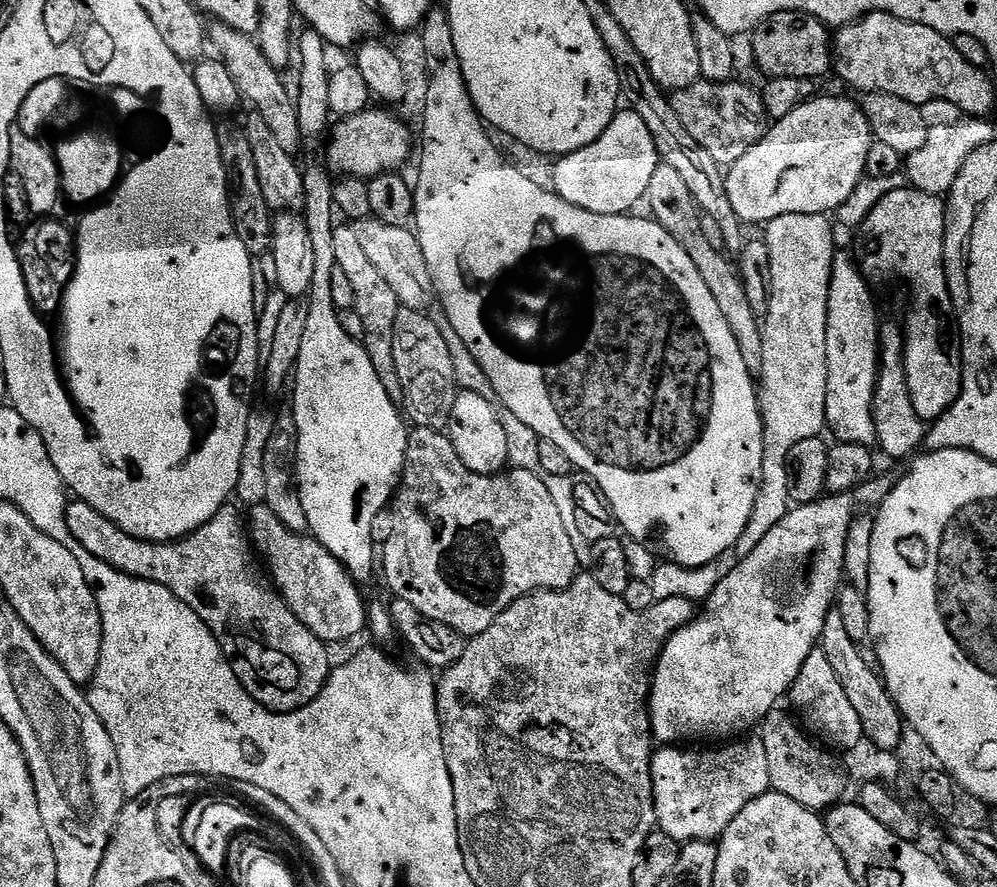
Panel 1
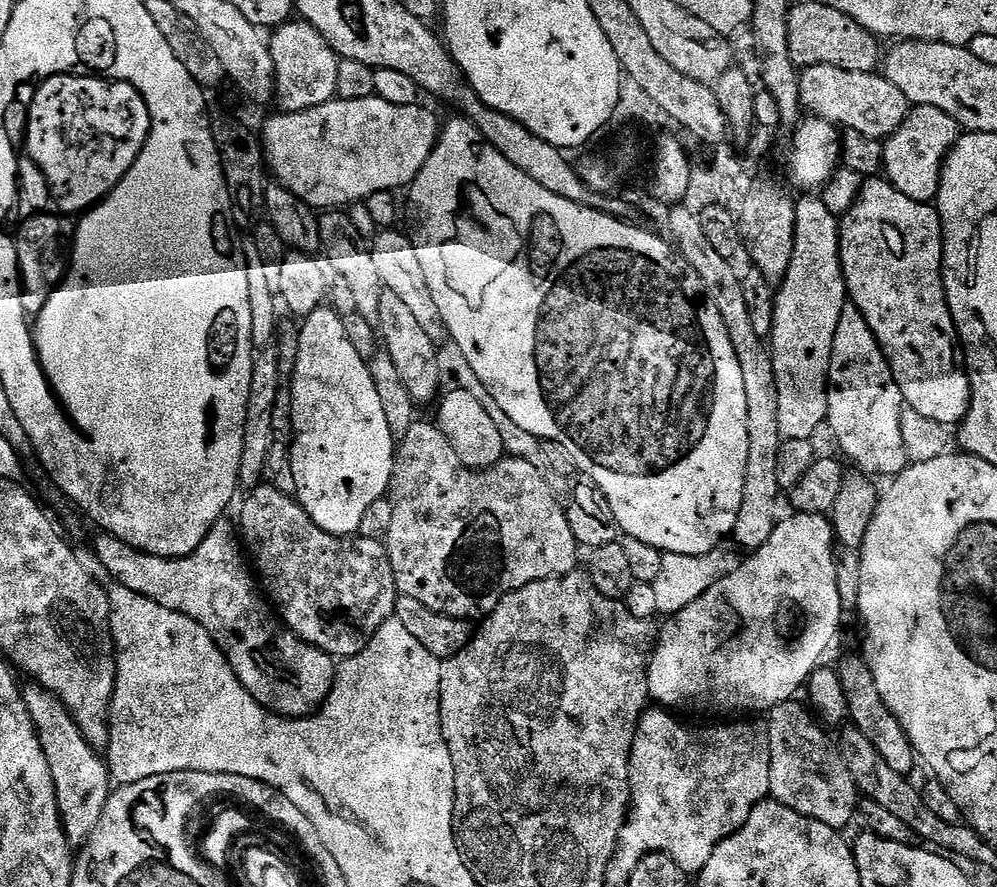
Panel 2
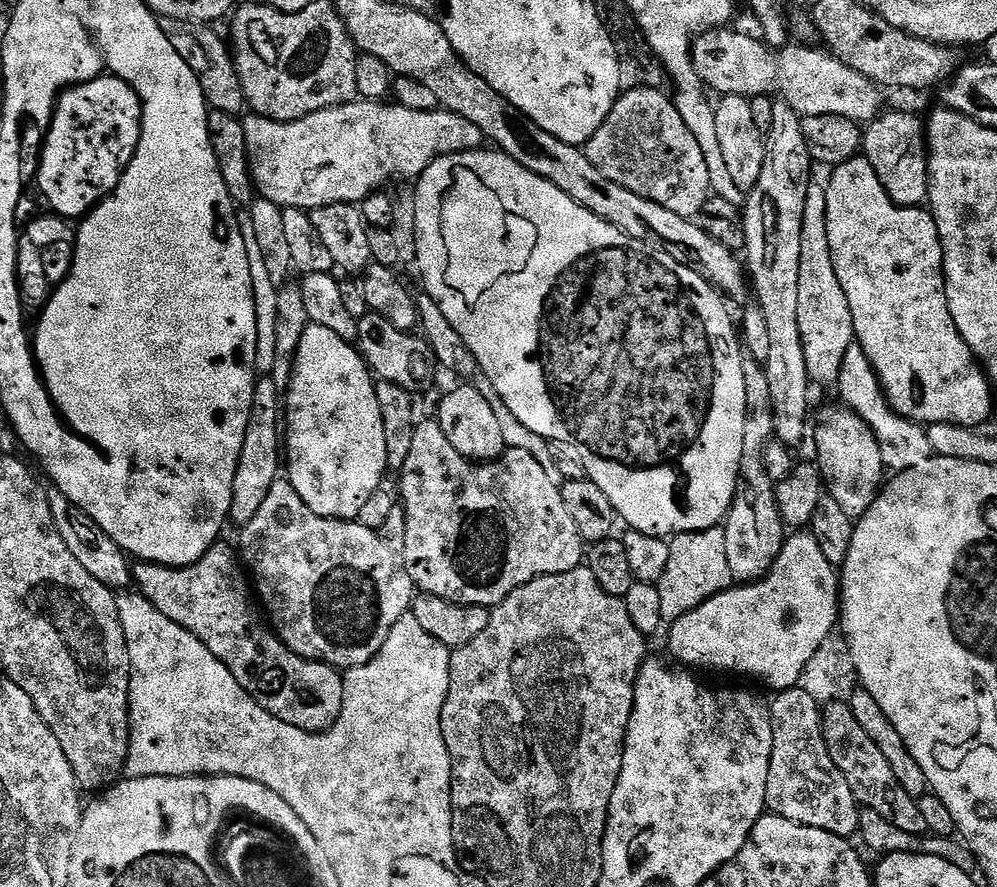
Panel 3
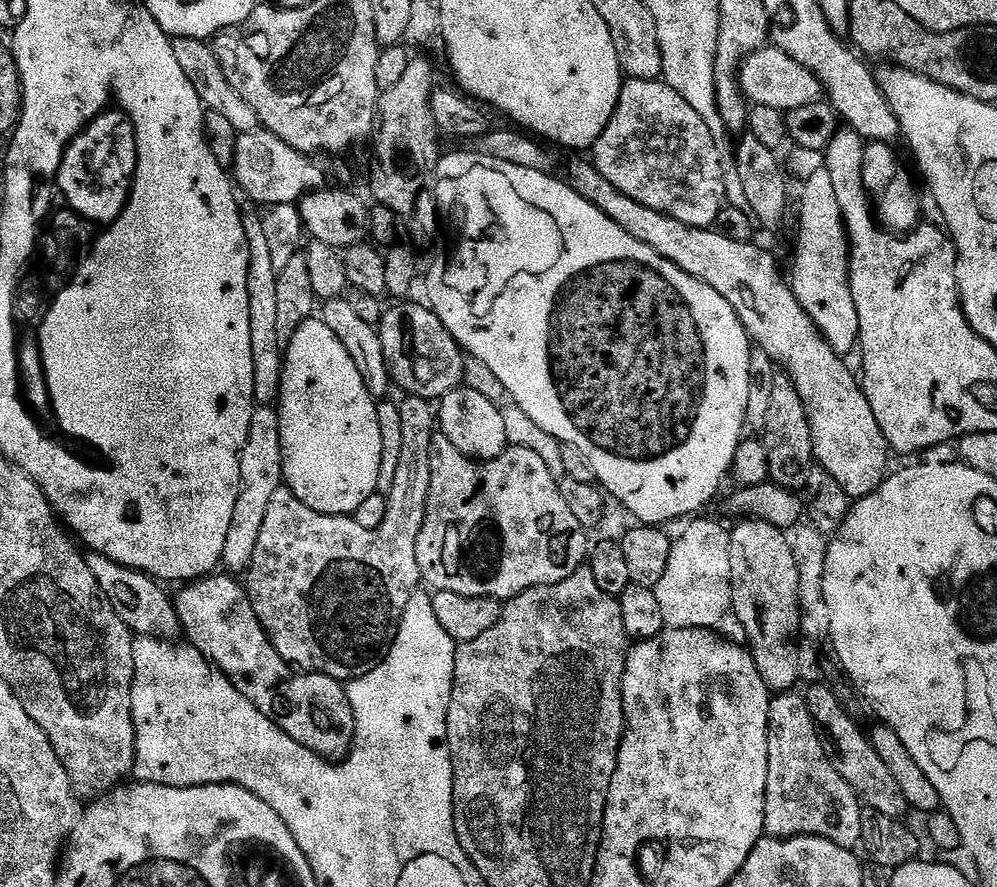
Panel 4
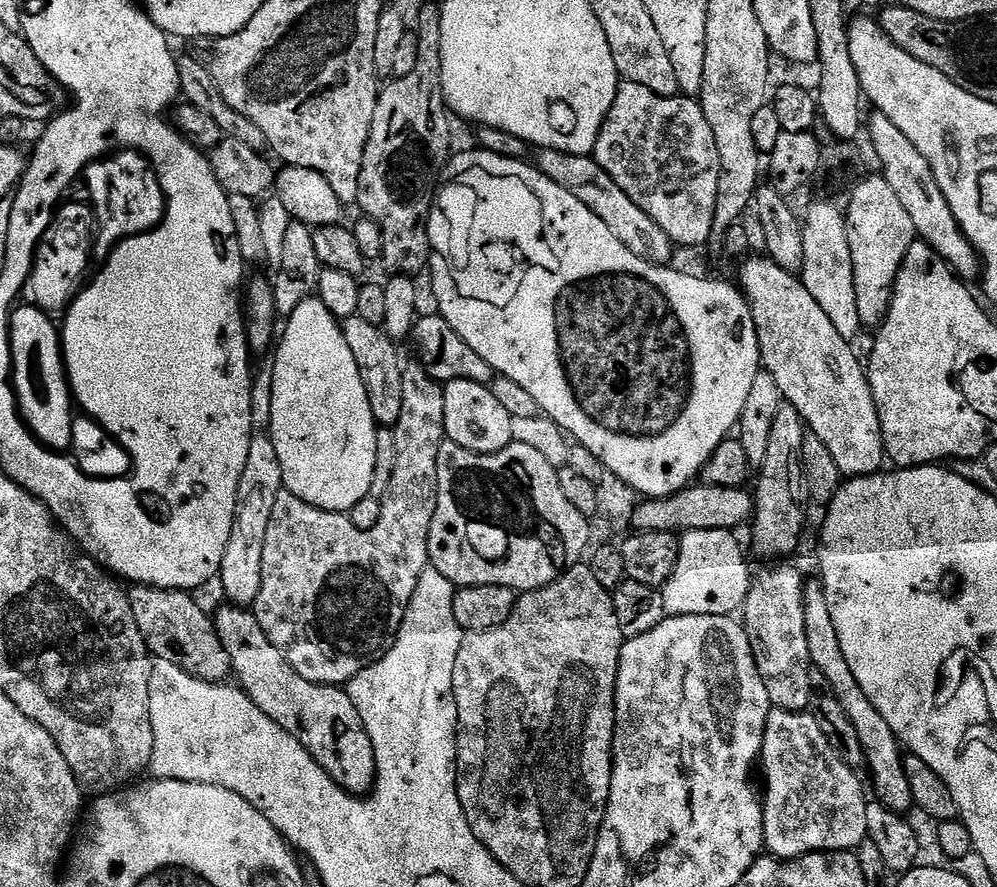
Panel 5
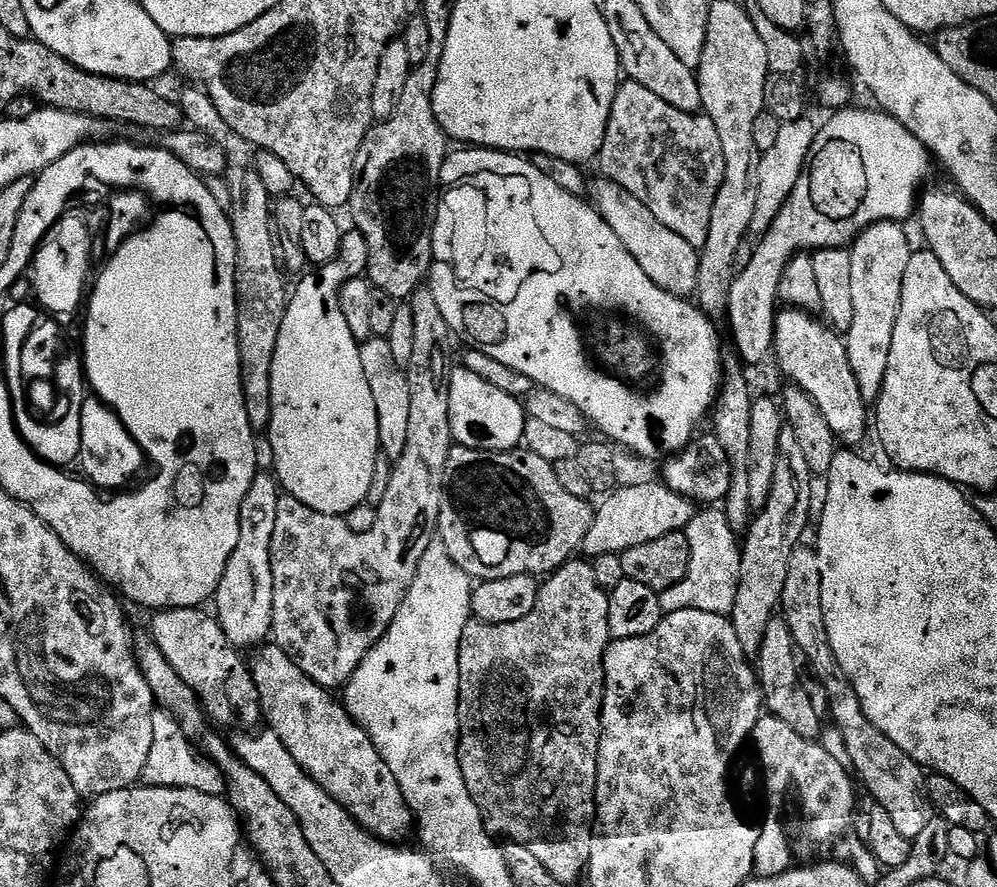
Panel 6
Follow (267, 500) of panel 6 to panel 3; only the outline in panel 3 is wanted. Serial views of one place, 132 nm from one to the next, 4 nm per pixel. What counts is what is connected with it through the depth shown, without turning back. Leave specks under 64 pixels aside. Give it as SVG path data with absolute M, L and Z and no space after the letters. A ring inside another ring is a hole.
M270 378L257 379L254 402L250 406L250 422L246 426L246 442L242 442L242 454L238 458L238 470L234 474L231 523L243 526L258 514L270 486L282 472L282 434L278 430L278 414L282 410L282 394L275 389Z

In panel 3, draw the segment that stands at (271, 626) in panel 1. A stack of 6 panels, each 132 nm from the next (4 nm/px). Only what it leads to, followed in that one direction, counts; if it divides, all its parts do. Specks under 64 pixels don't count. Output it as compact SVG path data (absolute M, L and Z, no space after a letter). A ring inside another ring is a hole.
M217 542L201 560L185 568L163 568L160 564L147 562L133 563L132 579L139 595L145 596L159 612L166 614L170 622L190 630L190 634L194 634L194 638L198 638L198 642L202 642L202 646L206 646L206 650L210 650L210 654L214 654L214 658L218 658L218 662L222 662L226 670L230 670L230 674L238 678L238 686L242 686L242 690L250 693L258 702L258 706L262 706L262 710L266 710L274 718L298 730L327 732L334 726L334 722L338 722L344 709L342 706L343 675L320 660L307 660L294 654L281 642L280 637L266 623L254 599L249 577L233 545L231 548L224 543Z

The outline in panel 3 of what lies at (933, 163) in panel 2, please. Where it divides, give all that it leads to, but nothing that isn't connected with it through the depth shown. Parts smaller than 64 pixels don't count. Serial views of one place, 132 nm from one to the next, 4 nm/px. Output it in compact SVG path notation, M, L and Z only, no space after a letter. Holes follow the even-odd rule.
M885 111L864 128L862 155L874 166L878 182L903 208L919 208L928 198L928 137L926 124L912 112Z

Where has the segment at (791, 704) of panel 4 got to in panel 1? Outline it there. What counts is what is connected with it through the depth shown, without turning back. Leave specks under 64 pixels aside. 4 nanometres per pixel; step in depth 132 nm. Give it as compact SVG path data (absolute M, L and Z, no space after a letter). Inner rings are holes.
M780 711L769 712L762 721L762 739L766 746L766 762L770 766L771 791L786 798L794 798L794 802L817 814L835 808L847 797L844 795L850 787L848 771L841 757L817 743L795 719L792 721L786 713Z

